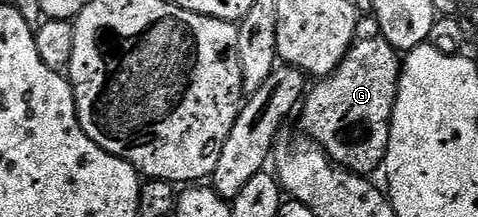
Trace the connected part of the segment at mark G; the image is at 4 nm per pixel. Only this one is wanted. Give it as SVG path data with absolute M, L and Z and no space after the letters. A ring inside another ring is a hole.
M374 34L371 40L359 39L335 72L309 89L300 108L302 120L309 139L318 141L335 164L359 174L383 167L403 63L400 52L383 35Z

